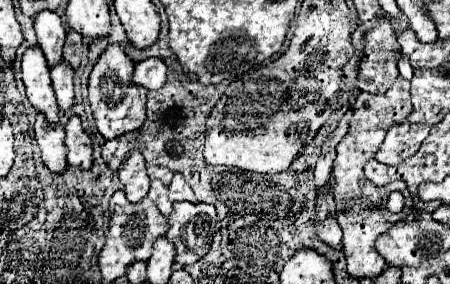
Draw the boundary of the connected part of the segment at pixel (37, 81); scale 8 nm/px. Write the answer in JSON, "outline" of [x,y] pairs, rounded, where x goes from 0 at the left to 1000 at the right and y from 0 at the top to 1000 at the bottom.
{"outline":[[[62,165],[49,194],[49,285],[58,299],[58,335],[67,363],[102,405],[111,433],[129,426],[129,363],[120,342],[111,243],[98,215],[89,165]]]}

